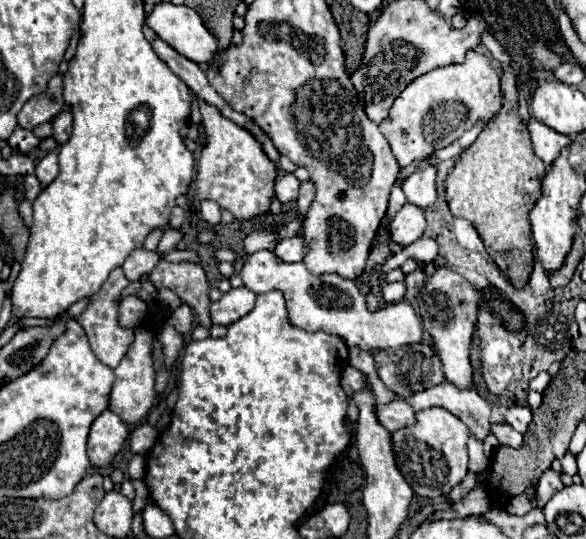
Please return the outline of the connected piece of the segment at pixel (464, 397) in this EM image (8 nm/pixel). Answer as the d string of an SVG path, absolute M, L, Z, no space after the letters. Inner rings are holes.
M442 382L438 386L432 386L416 396L406 398L408 404L416 410L426 410L440 406L448 412L452 412L456 418L460 418L474 438L484 440L490 434L490 404L480 398L480 394L474 388L458 390L450 382Z

